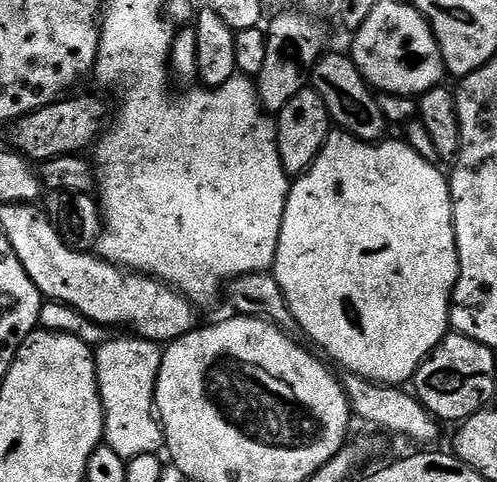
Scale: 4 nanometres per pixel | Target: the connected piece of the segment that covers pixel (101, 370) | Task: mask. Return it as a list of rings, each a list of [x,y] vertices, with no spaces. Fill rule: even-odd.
[[[140,337],[106,340],[95,351],[95,374],[103,407],[104,442],[123,460],[158,454],[165,445],[163,428],[155,416],[155,391],[163,349],[158,342]]]

